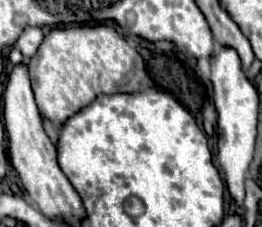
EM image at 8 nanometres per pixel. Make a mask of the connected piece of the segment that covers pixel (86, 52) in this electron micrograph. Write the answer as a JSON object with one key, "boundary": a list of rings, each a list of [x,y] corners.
{"boundary":[[[109,23],[95,27],[51,29],[37,53],[29,59],[29,77],[41,115],[57,127],[101,93],[139,91],[147,81],[143,57]]]}

